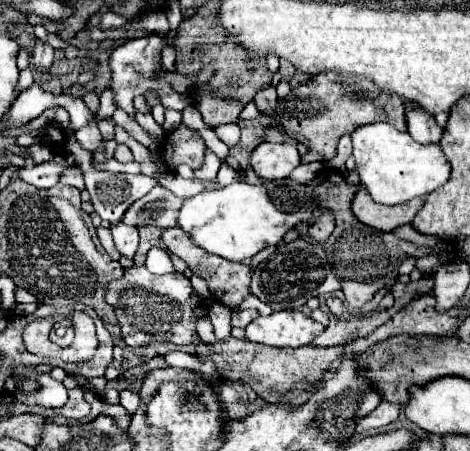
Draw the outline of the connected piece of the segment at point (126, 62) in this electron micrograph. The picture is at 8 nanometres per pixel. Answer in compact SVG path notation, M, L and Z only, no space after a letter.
M151 34L147 38L133 38L133 40L127 40L125 44L117 46L111 56L109 56L109 68L111 68L111 92L115 96L115 104L117 108L125 110L131 118L135 118L135 110L133 110L133 98L135 96L141 96L145 92L157 92L159 98L161 98L161 104L165 108L173 108L173 110L183 110L189 100L185 100L181 94L177 94L175 90L171 90L169 84L165 82L159 82L155 78L155 70L157 66L161 64L161 48L163 48L163 42L157 34Z

